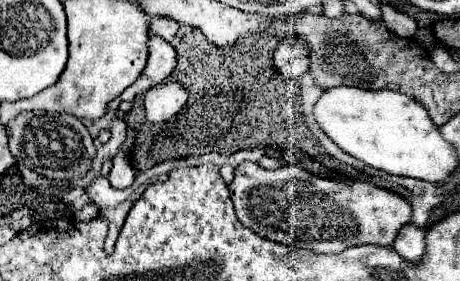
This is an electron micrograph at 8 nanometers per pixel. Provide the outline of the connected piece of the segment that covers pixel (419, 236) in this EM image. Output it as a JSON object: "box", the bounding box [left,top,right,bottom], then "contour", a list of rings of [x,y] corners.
{"box":[393,223,425,261],"contour":[[[413,223],[401,227],[395,243],[393,243],[393,249],[405,259],[405,261],[419,261],[425,253],[425,229],[419,229],[415,227]]]}

